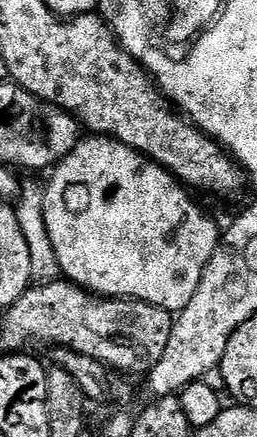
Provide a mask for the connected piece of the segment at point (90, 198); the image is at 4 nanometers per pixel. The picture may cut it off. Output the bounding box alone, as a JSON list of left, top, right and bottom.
[44,138,220,313]

